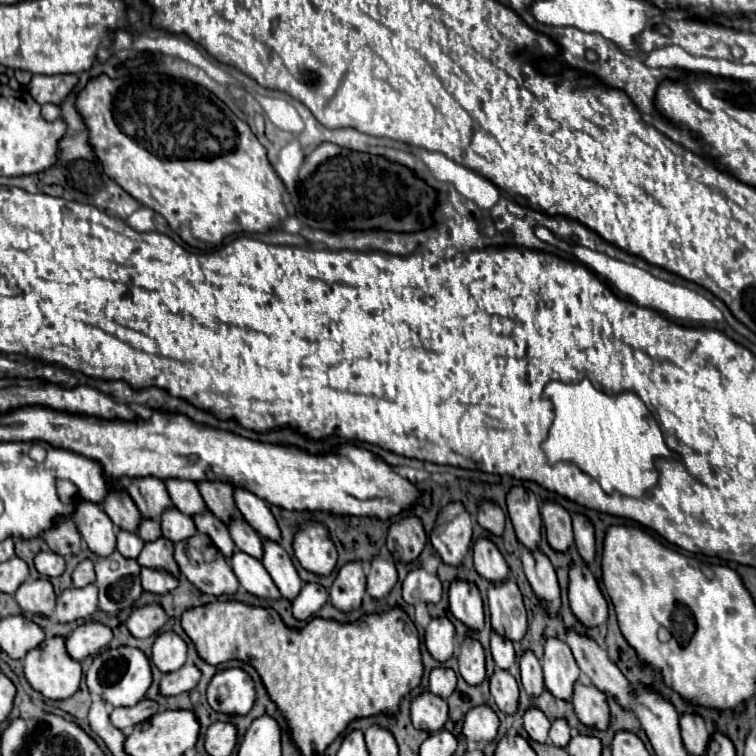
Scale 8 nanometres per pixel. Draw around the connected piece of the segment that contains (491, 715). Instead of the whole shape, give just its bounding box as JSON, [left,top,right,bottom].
[463,706,499,742]

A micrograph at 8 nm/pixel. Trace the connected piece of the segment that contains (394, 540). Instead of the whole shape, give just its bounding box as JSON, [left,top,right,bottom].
[387,518,427,564]

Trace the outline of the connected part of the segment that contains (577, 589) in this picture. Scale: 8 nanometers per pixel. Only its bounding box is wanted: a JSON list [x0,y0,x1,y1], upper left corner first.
[569,562,607,628]

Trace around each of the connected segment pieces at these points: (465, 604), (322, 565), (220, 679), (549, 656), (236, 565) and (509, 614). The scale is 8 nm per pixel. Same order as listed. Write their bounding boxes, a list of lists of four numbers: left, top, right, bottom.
[[449,582,485,632],[293,524,337,576],[207,668,253,716],[545,638,579,702],[231,552,281,600],[489,580,527,644]]

